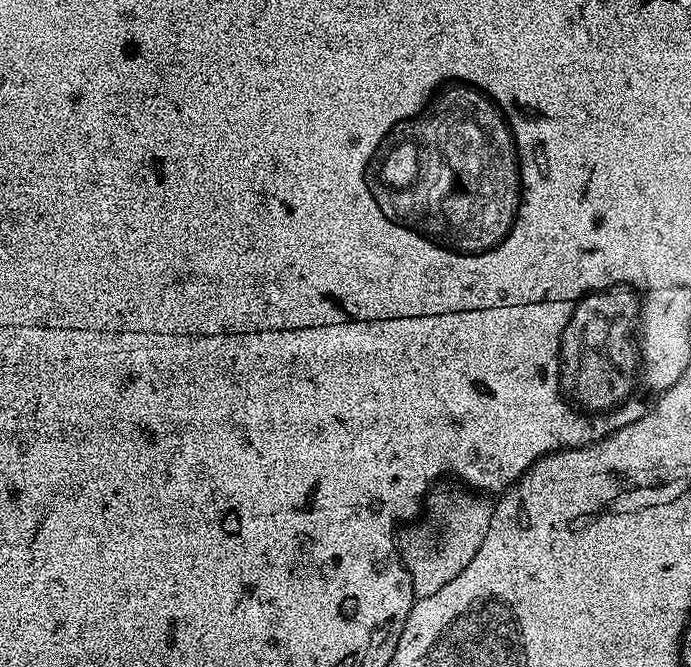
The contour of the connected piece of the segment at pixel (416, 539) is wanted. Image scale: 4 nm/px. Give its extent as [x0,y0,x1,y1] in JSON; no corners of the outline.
[402,490,493,600]

